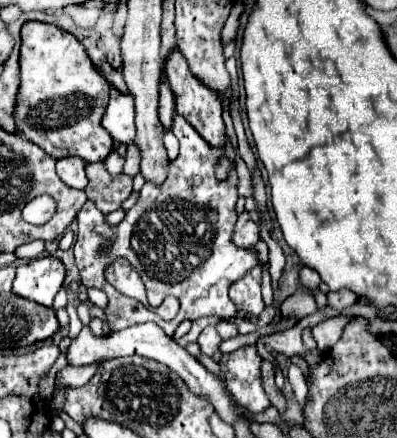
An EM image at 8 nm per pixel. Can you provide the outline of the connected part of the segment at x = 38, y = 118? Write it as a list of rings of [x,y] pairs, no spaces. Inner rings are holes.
[[[26,22],[20,30],[22,46],[20,46],[20,88],[16,94],[16,134],[28,138],[36,146],[40,146],[44,152],[48,152],[52,158],[66,158],[66,156],[78,156],[86,162],[92,160],[106,160],[106,156],[112,150],[112,138],[108,138],[108,132],[100,128],[100,120],[104,114],[104,108],[108,104],[108,82],[96,72],[94,64],[88,60],[88,54],[80,46],[80,42],[70,34],[60,30],[54,24],[44,22]]]

